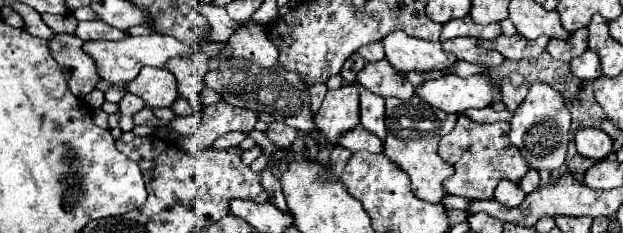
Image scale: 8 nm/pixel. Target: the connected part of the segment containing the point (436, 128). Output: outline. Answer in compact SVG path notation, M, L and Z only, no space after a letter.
M389 97L385 105L387 105L387 111L385 111L387 139L385 139L383 153L411 177L411 189L415 187L413 191L417 193L419 199L429 203L441 203L441 199L447 197L443 189L443 181L453 175L453 167L445 163L437 153L437 145L441 137L425 135L425 133L449 133L457 121L457 115L449 115L441 109L433 109L419 97L411 97L409 101Z

